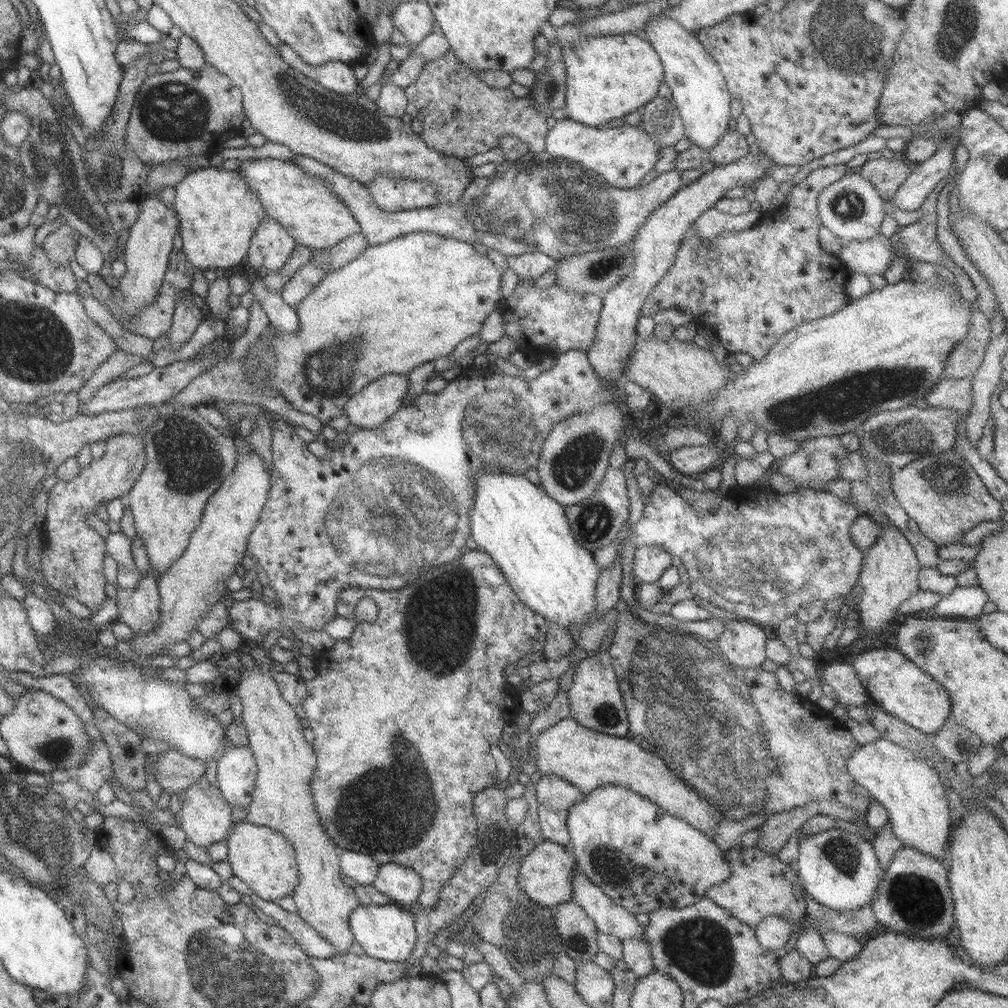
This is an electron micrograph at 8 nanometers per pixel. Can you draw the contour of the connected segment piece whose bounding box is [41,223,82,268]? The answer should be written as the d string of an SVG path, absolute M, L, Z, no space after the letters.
M67 223L52 231L41 244L48 260L64 268L69 267L70 262L75 260L75 244L80 235L82 234Z

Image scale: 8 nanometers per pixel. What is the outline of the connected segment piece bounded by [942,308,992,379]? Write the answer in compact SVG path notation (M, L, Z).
M976 308L971 318L969 333L962 342L956 344L953 352L950 353L942 378L959 379L974 376L985 359L991 337L990 321Z

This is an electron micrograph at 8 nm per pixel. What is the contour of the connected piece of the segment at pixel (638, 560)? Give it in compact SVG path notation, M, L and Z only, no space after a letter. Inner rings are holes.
M644 546L636 549L633 573L637 586L657 582L666 568L672 564L672 557L664 547Z

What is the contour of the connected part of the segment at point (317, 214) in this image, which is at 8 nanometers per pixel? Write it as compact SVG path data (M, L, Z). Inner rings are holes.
M251 158L242 160L240 169L236 171L258 195L267 216L278 221L297 244L303 244L312 249L325 249L361 232L351 208L343 203L342 198L331 189L331 186L323 178L313 177L310 173L304 172L299 166L296 166L296 163L276 158Z

